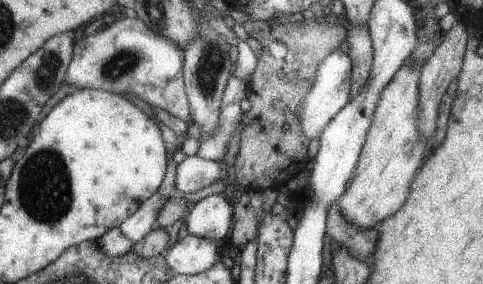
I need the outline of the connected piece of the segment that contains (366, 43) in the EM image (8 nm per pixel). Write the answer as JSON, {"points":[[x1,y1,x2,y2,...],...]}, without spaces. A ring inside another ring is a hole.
{"points":[[366,24,352,26,352,29,347,31,346,41,350,50,347,54,351,56,353,65,349,95,352,99,369,78,373,49,371,48,368,26]]}

